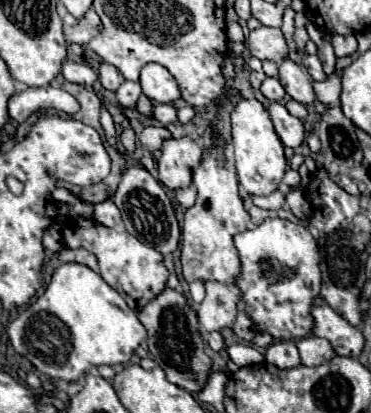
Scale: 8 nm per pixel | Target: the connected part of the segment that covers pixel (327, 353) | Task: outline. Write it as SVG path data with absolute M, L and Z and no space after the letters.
M309 336L297 342L299 354L301 354L301 364L303 366L321 366L323 362L329 362L335 356L335 350L331 342L319 336Z

